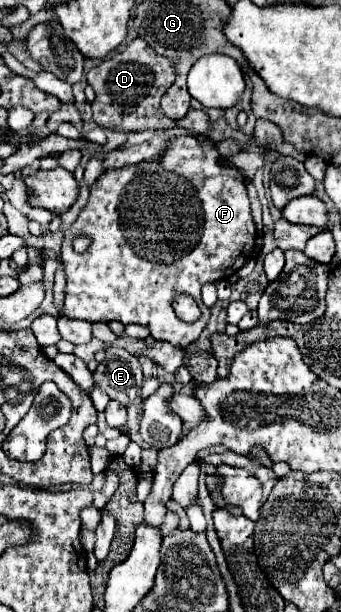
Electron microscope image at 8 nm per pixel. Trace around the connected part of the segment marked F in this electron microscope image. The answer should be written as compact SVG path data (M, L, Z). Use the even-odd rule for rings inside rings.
M195 135L175 137L167 143L167 149L159 159L105 171L91 185L87 205L81 209L77 221L63 231L61 257L67 275L63 315L89 323L121 321L123 325L147 325L157 341L187 347L197 341L209 321L209 309L201 303L201 287L237 273L251 259L253 247L255 223L251 219L247 187L241 171L221 163L217 143L199 141ZM79 231L85 231L93 239L91 247L81 255L75 253L71 245L73 235ZM177 293L187 293L197 301L201 309L197 323L183 323L175 315L171 303Z

